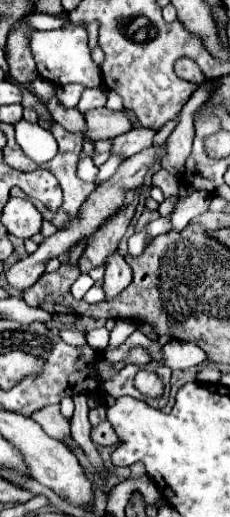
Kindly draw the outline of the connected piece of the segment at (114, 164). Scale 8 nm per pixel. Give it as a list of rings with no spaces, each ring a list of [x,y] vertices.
[[[110,155],[110,159],[108,159],[104,165],[100,165],[100,173],[98,173],[96,183],[102,183],[102,181],[110,179],[110,177],[116,173],[116,169],[120,167],[122,161],[124,161],[124,159],[122,159],[120,155]]]

